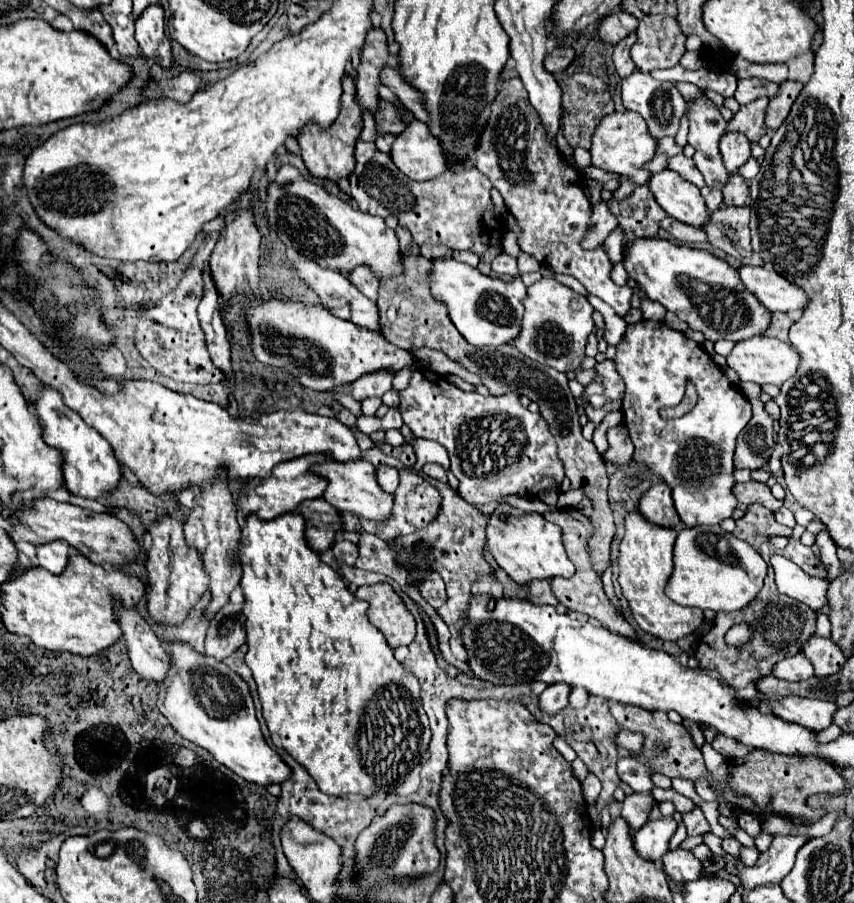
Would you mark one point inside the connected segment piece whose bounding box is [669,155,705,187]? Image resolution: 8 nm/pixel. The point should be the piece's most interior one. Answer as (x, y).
(683, 165)

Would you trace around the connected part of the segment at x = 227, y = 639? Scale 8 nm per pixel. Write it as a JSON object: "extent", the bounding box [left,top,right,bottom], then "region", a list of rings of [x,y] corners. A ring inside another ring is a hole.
{"extent":[205,603,245,661],"region":[[[227,603],[209,623],[205,637],[205,655],[223,661],[243,643],[245,643],[243,613],[239,609],[233,611],[233,603]]]}

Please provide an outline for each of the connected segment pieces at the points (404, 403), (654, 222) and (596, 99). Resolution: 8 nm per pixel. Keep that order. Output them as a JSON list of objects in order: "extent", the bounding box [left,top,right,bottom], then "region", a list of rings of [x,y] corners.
[{"extent":[401,367,563,505],"region":[[[419,367],[407,389],[401,391],[401,415],[413,435],[433,439],[449,451],[451,471],[459,479],[459,495],[471,505],[487,505],[505,497],[537,497],[541,491],[557,491],[563,483],[563,465],[557,457],[557,445],[545,419],[523,407],[517,395],[485,397],[473,391],[461,391],[445,375],[435,375],[429,369]]]},{"extent":[609,185,667,241],"region":[[[635,185],[633,193],[623,201],[609,201],[611,211],[617,215],[621,229],[625,231],[625,241],[633,237],[655,237],[661,219],[667,215],[653,199],[647,185]]]},{"extent":[557,73,613,149],"region":[[[557,73],[557,83],[563,89],[563,107],[567,111],[565,119],[563,119],[563,131],[565,131],[565,139],[569,141],[571,147],[583,147],[583,149],[591,149],[591,135],[595,133],[595,127],[599,125],[599,121],[613,113],[613,99],[611,93],[607,89],[607,85],[587,73],[575,73],[575,75],[565,75],[565,73]]]}]

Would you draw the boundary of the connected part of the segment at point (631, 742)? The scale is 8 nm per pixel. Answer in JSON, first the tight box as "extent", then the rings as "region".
{"extent":[617,731,643,753],"region":[[[619,731],[617,733],[617,745],[623,753],[639,753],[643,749],[643,737],[639,733],[631,731]]]}

